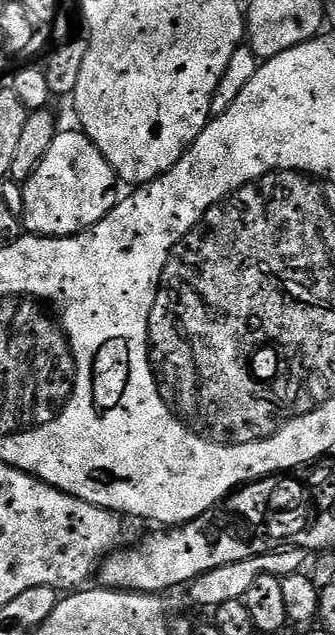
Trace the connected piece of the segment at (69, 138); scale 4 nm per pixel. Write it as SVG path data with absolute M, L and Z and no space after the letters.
M81 131L56 132L45 159L22 186L21 220L28 234L40 237L70 237L92 229L115 208L117 178L113 167Z

